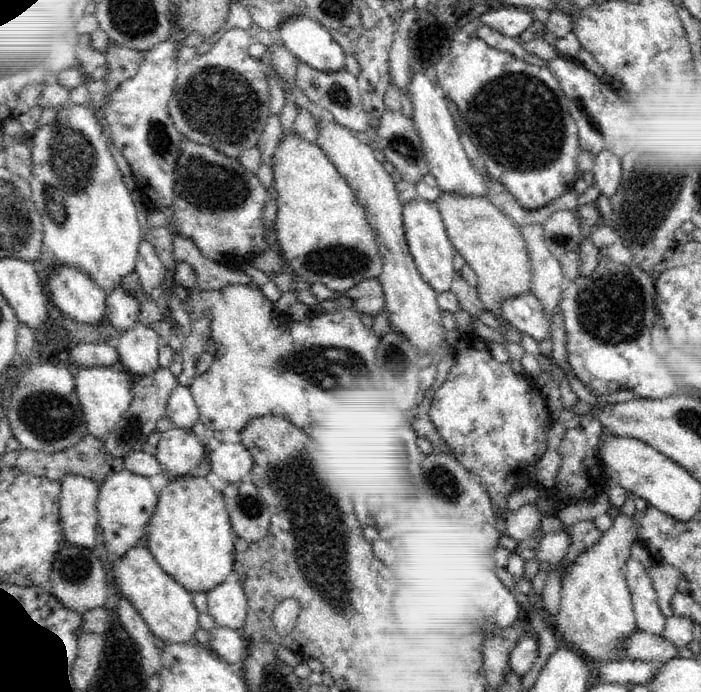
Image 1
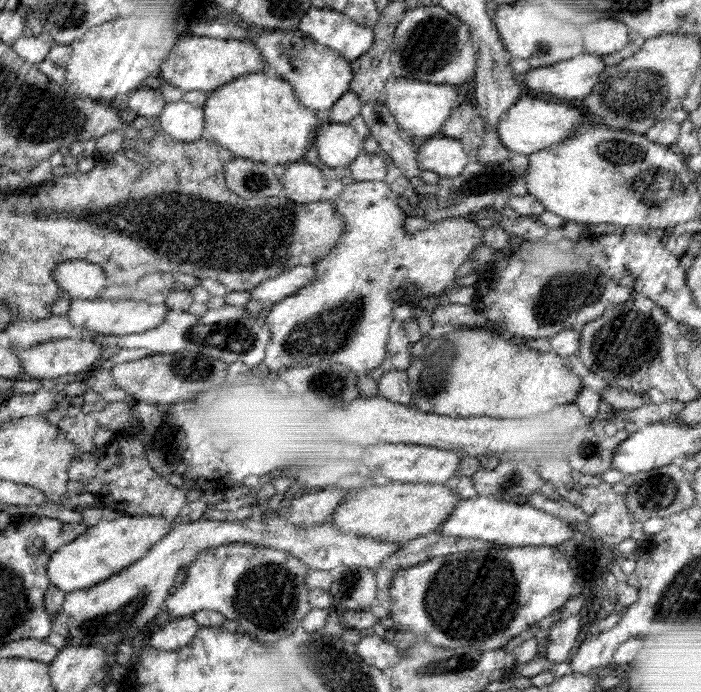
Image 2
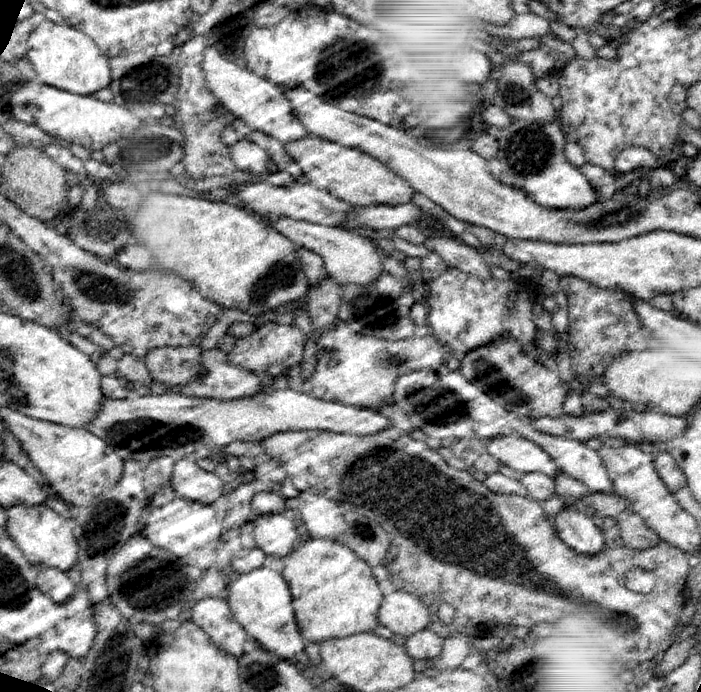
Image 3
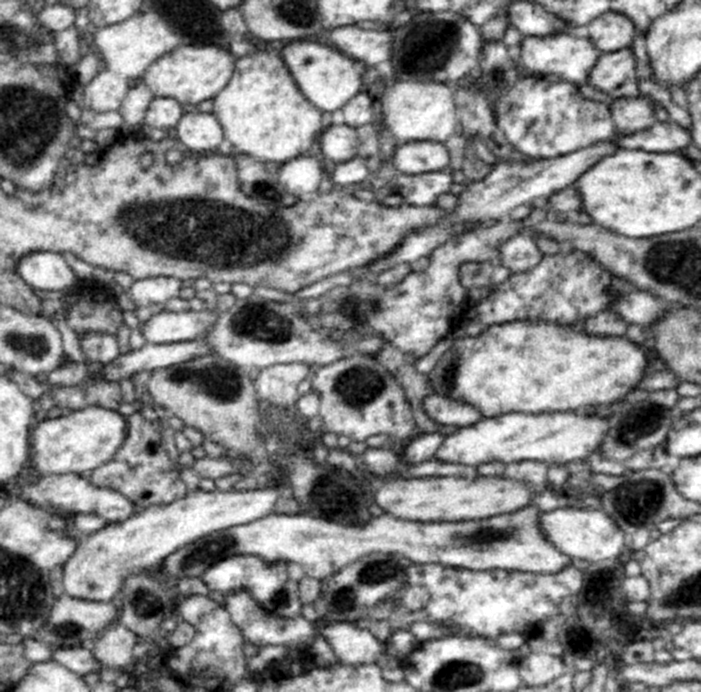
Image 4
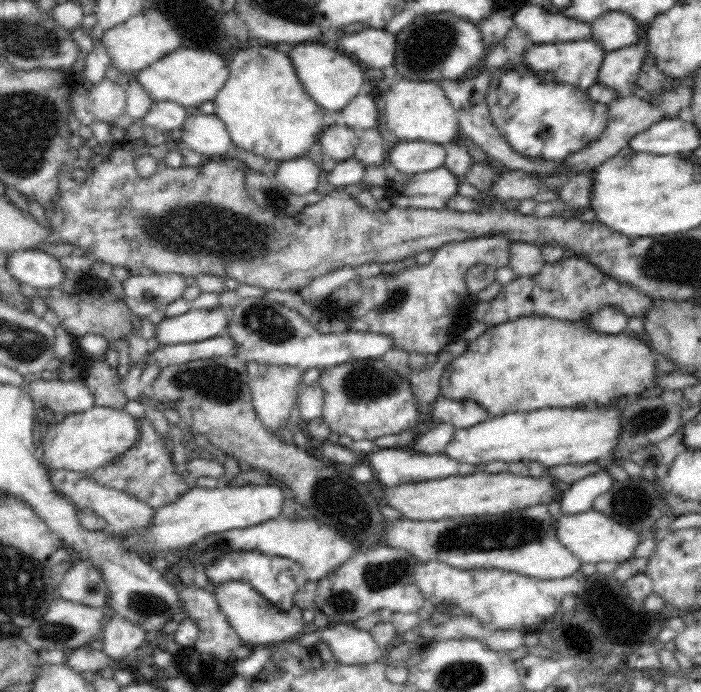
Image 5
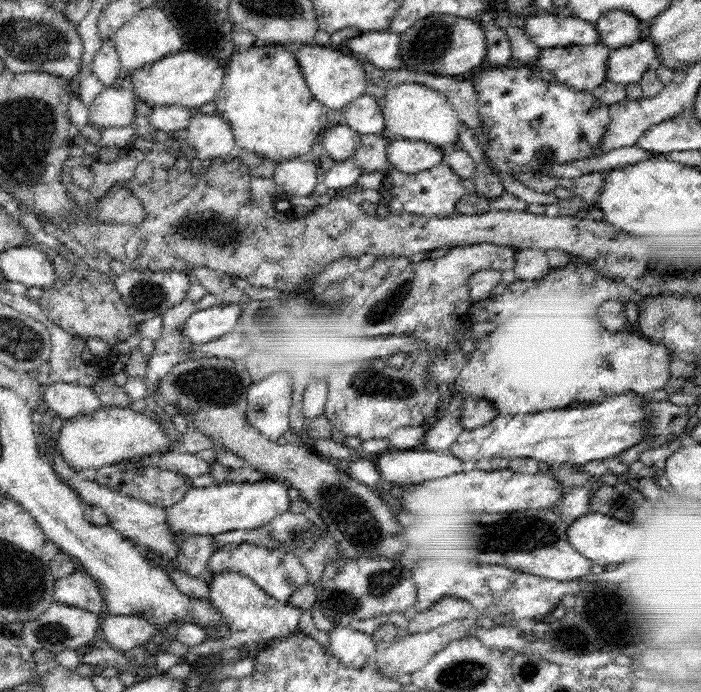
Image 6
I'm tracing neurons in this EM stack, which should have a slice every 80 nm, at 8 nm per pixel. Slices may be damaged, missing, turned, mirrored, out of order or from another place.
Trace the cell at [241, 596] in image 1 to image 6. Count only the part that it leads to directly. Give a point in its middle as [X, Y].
[211, 138]

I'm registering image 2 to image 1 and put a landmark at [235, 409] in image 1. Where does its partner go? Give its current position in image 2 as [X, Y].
[348, 215]

